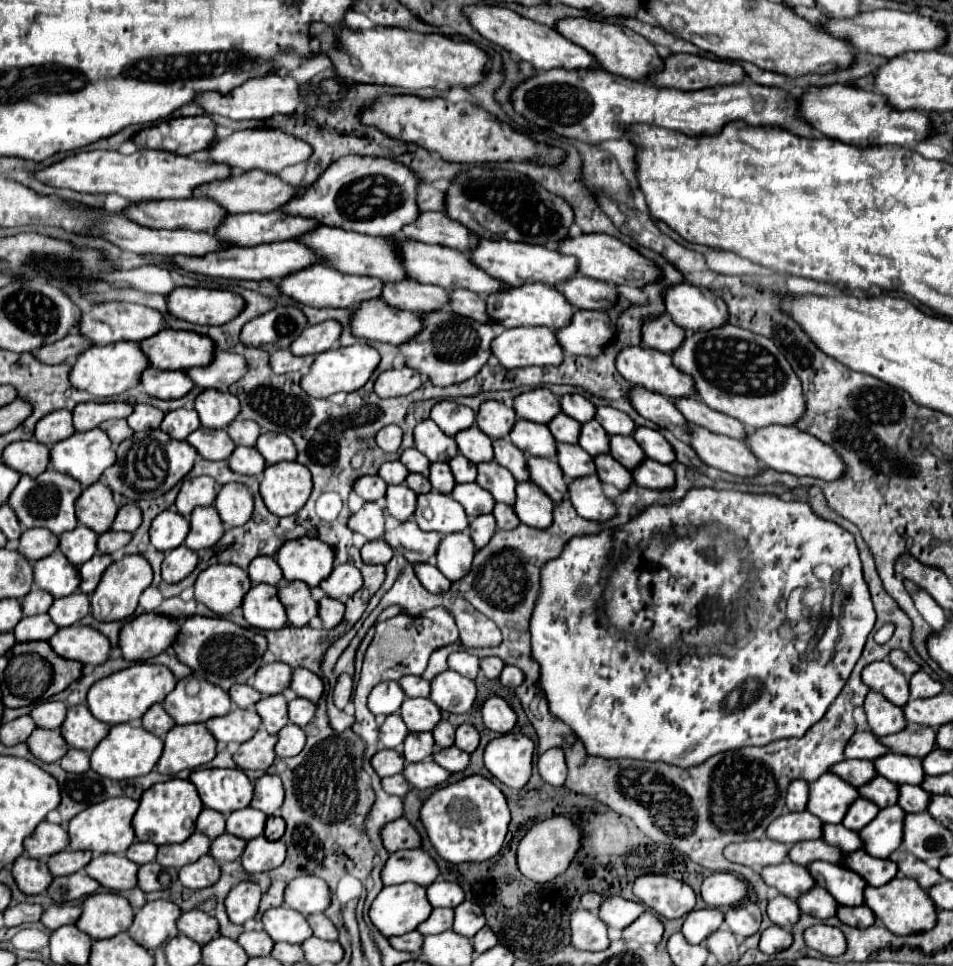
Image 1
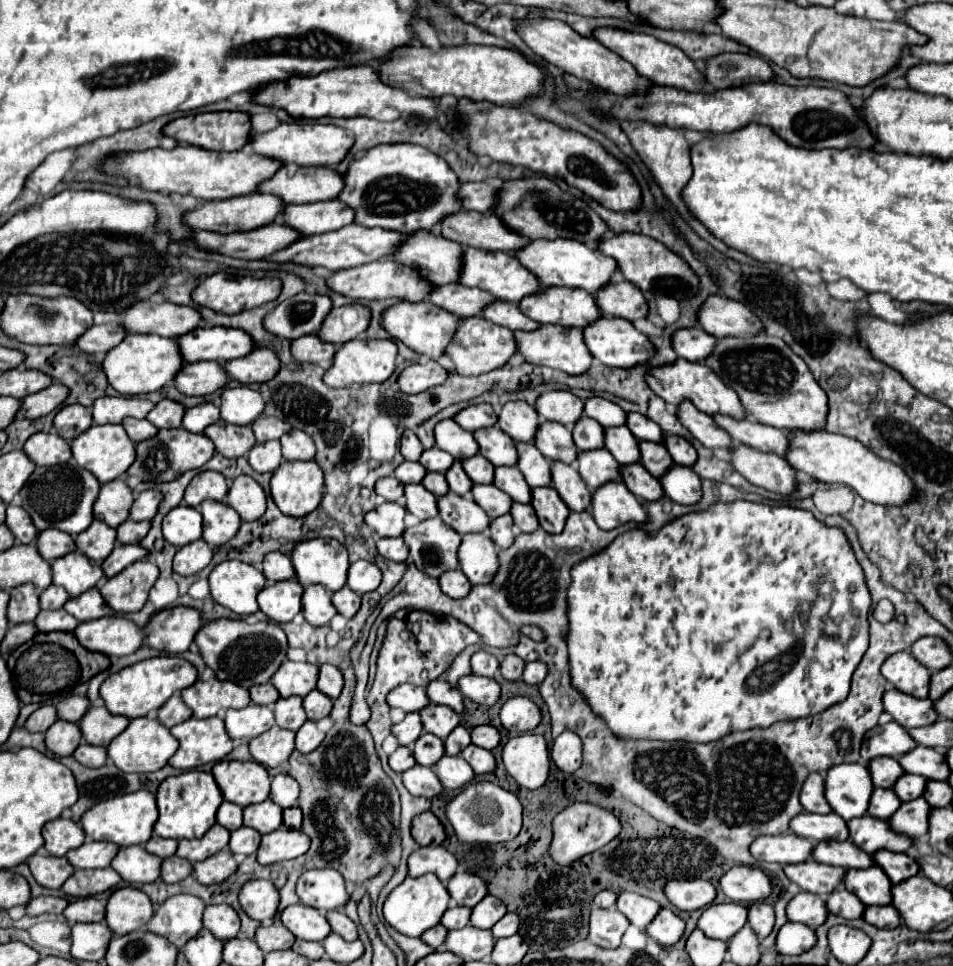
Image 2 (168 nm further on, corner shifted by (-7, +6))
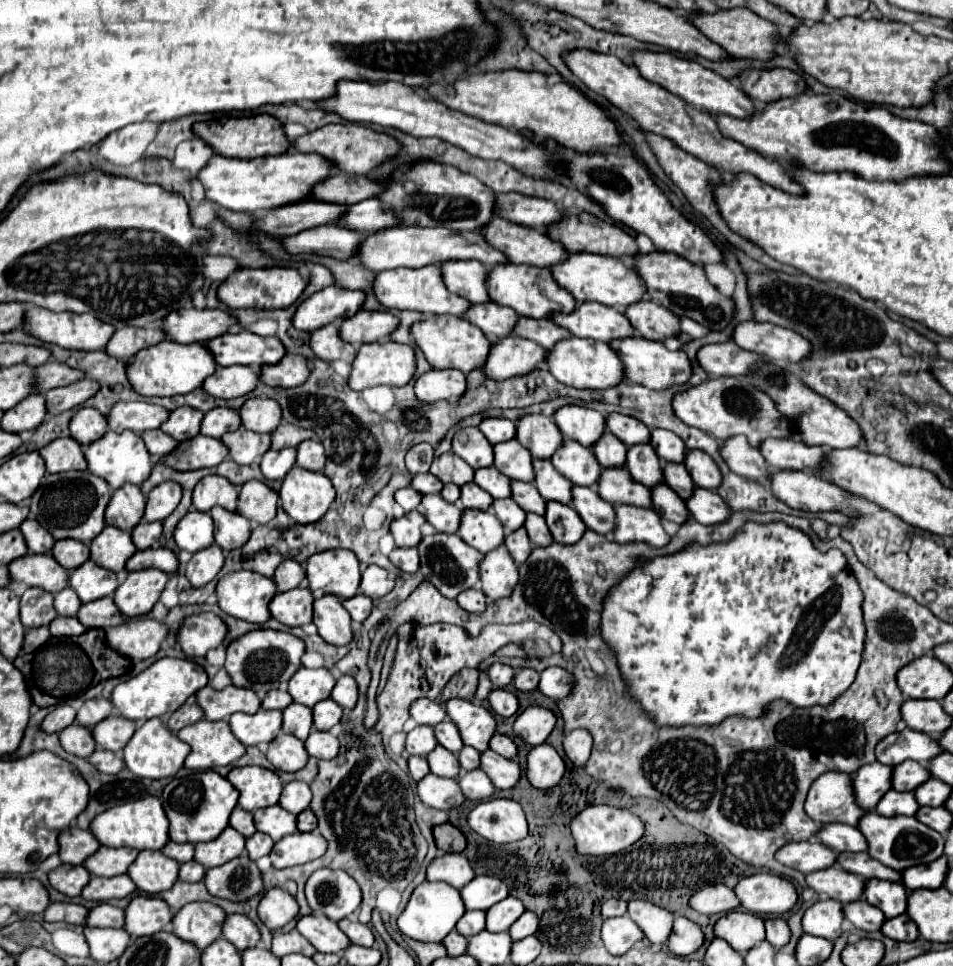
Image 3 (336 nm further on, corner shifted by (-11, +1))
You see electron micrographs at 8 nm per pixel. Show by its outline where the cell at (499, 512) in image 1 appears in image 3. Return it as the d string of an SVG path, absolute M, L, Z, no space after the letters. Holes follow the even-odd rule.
M529 513L527 515L527 521L525 521L525 529L529 533L529 539L533 545L537 547L547 547L553 543L553 537L551 537L551 531L545 523L545 519L541 515L533 515Z

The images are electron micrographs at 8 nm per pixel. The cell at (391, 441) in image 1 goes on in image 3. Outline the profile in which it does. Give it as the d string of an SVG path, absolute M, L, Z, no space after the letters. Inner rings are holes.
M429 443L415 445L413 449L409 449L409 453L405 457L405 465L407 465L411 475L427 473L431 463L433 463L433 447Z

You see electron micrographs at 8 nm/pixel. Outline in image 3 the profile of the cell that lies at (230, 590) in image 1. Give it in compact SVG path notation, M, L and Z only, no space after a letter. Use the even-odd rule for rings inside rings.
M229 573L217 585L219 607L237 619L249 623L265 623L269 613L269 601L275 597L277 585L273 579L259 573Z

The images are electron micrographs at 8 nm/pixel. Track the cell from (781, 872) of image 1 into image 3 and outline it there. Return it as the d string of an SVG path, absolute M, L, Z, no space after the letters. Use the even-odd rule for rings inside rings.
M829 867L807 875L807 885L823 897L831 897L841 903L853 903L863 897L865 879L843 871L841 867Z

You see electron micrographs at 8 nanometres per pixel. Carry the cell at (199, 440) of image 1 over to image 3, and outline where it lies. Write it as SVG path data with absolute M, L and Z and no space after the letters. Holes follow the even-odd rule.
M243 427L225 433L221 441L229 447L229 457L233 457L233 461L237 461L239 465L249 465L253 461L259 461L261 455L265 455L271 447L271 435L253 433Z

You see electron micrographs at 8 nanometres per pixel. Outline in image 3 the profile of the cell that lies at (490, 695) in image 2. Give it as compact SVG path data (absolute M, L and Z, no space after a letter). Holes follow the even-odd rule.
M493 689L489 695L489 703L491 703L493 711L499 713L501 717L511 717L519 709L517 697L507 689Z

